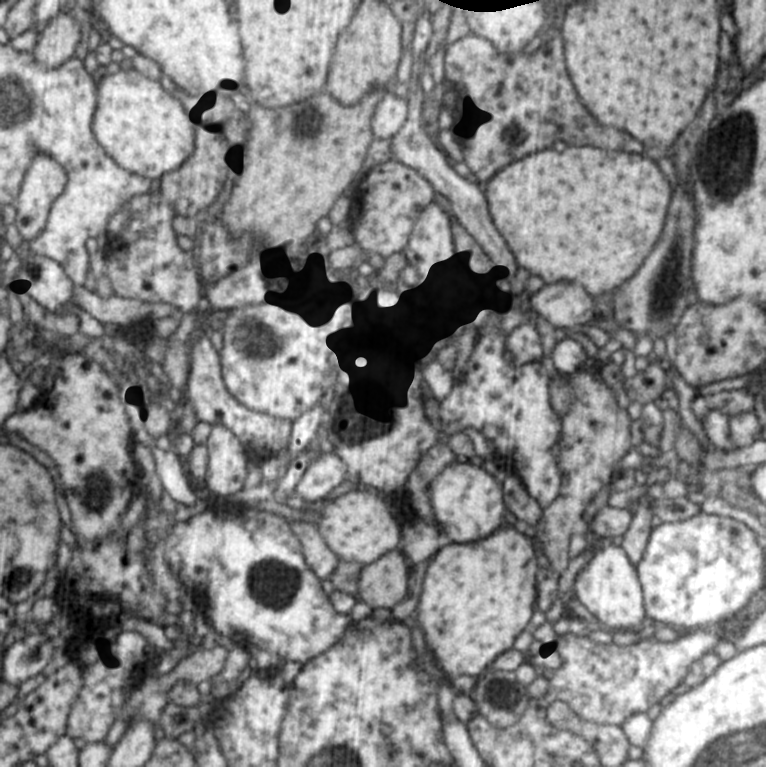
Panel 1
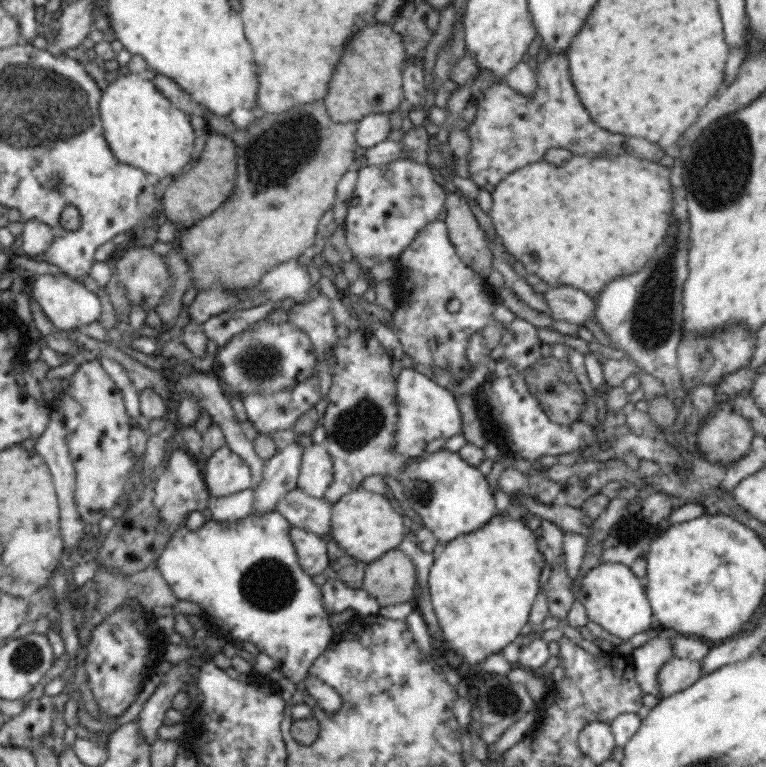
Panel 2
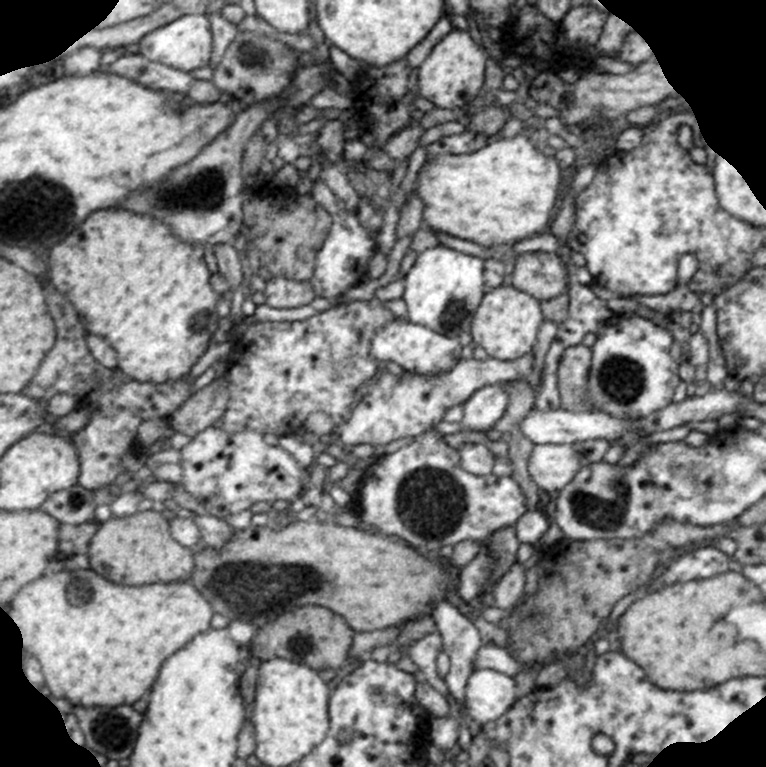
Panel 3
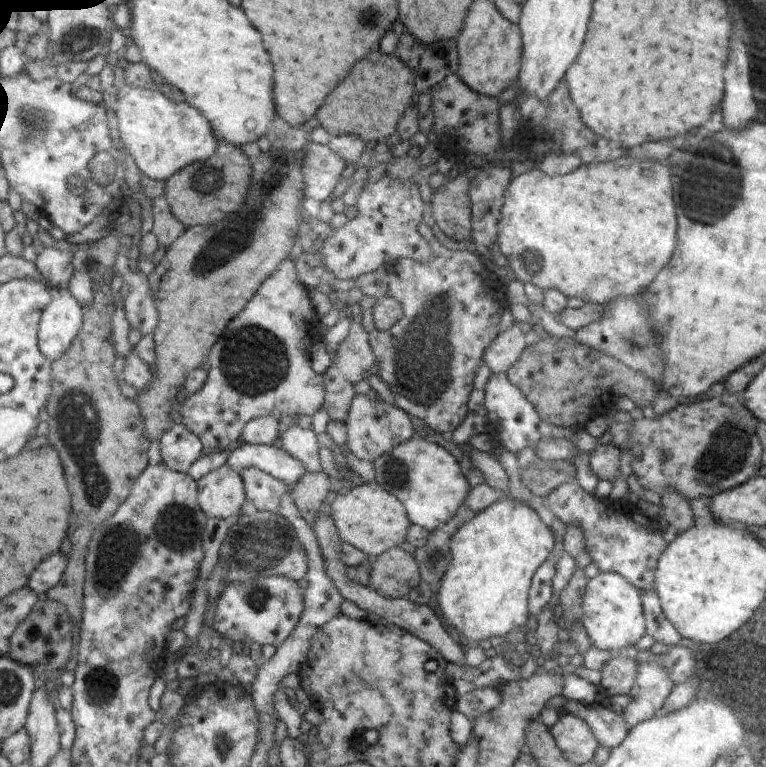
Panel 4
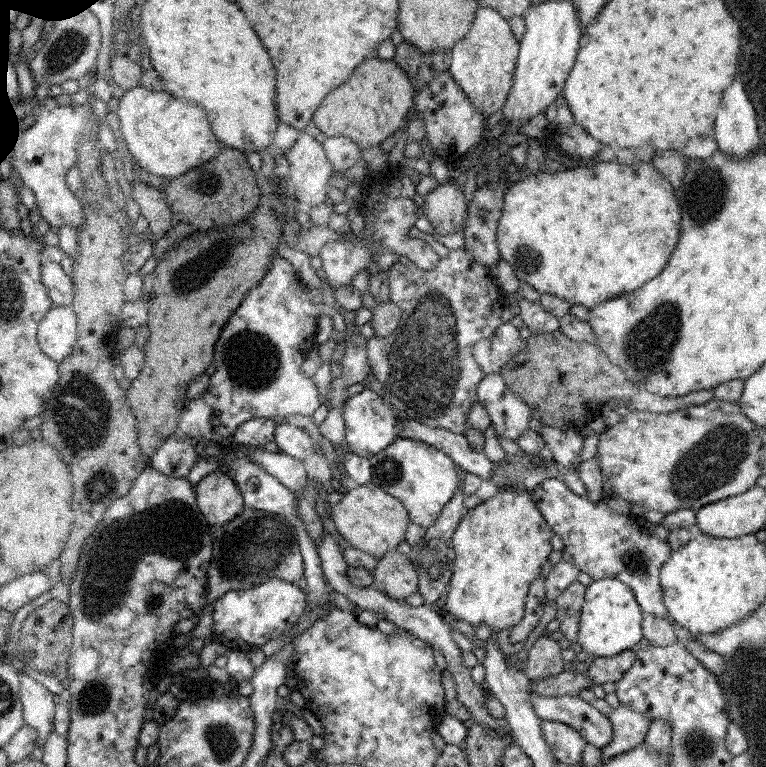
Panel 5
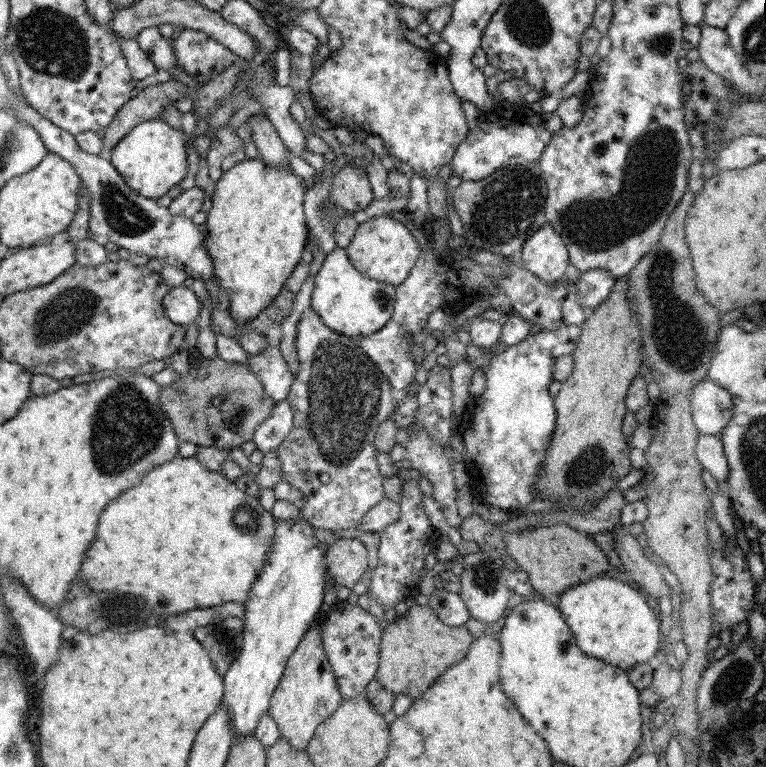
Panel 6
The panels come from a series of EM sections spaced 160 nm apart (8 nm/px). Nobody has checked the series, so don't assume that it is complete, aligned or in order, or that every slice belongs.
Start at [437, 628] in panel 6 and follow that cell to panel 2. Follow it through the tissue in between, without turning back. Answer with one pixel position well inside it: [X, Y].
[369, 81]

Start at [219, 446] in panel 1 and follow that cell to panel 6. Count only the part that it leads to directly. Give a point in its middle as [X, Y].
[543, 253]

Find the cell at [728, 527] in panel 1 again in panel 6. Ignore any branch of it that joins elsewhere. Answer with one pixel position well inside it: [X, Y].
[32, 206]

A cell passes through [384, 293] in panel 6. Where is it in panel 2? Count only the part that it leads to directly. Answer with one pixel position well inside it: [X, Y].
[452, 498]

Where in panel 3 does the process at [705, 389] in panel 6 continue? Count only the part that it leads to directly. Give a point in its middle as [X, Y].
[489, 692]

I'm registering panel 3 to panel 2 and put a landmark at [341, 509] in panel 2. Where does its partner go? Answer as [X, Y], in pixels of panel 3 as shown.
[512, 354]

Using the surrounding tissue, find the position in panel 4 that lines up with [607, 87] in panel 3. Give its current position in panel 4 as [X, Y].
[518, 729]

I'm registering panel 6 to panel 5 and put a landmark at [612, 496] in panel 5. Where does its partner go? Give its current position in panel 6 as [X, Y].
[148, 284]

